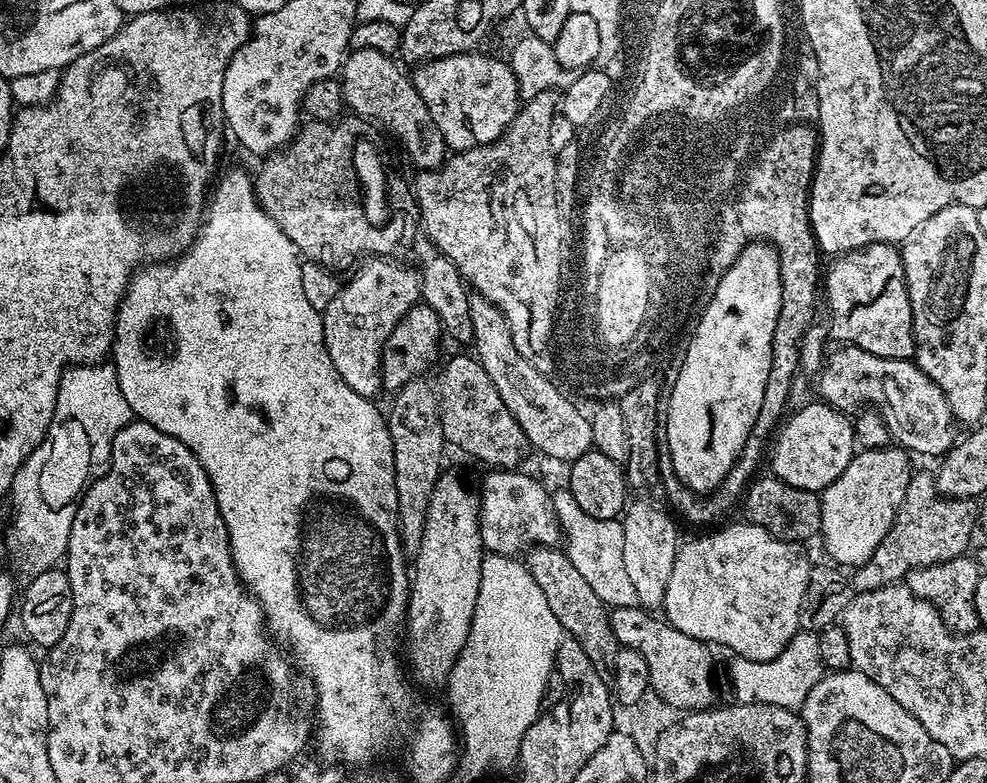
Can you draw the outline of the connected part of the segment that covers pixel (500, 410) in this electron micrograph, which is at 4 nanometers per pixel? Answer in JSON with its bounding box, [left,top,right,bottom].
[434,354,530,470]

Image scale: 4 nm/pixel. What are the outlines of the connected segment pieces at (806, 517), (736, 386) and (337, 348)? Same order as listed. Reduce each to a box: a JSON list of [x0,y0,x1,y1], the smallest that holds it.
[[742,474,822,544],[665,242,782,494],[324,258,420,398]]

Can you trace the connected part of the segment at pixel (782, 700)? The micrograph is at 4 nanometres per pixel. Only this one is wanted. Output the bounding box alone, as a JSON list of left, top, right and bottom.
[728,632,826,710]

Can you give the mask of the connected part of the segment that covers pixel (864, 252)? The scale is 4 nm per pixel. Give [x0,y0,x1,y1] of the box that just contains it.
[826,244,916,360]

